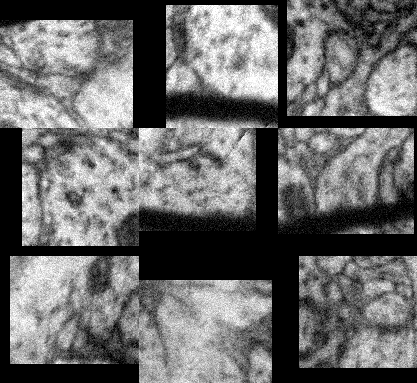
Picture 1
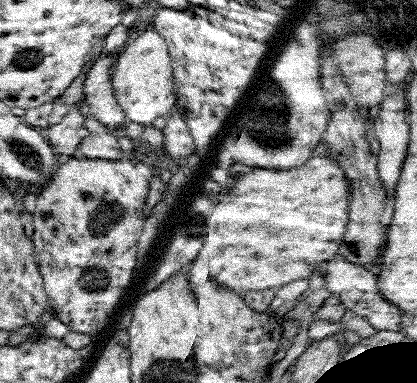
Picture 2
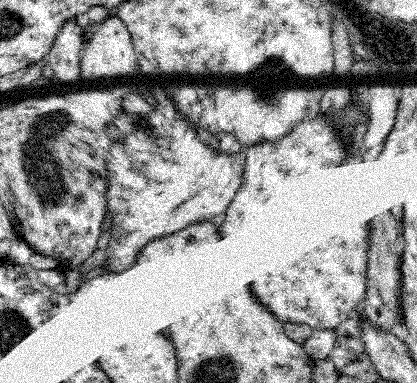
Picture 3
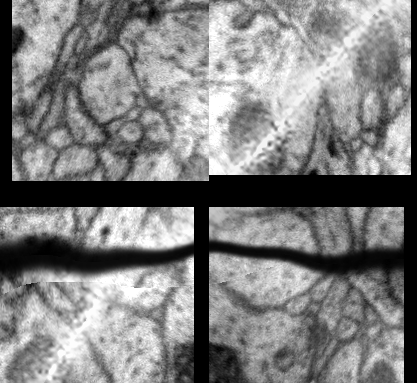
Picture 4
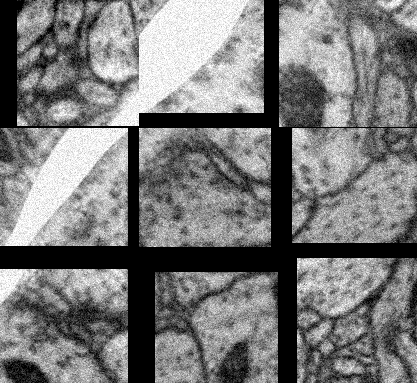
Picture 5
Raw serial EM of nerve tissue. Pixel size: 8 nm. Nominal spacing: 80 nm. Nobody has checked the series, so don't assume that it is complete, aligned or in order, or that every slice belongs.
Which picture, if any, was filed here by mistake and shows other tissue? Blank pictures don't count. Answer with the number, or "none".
none

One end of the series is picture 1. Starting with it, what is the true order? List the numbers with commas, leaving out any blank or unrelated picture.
1, 5, 3, 2, 4

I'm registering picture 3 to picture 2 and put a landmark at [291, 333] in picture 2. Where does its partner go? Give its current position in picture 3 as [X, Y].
[324, 378]

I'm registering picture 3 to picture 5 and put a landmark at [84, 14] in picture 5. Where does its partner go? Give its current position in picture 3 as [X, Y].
[81, 36]

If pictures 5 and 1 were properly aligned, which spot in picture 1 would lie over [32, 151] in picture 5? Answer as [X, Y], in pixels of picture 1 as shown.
[321, 197]

